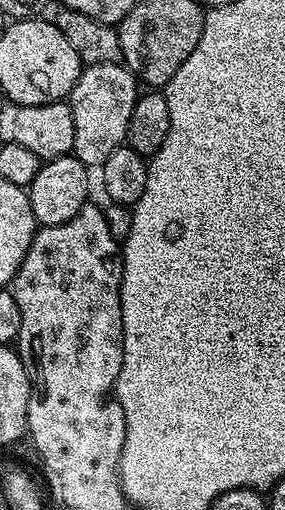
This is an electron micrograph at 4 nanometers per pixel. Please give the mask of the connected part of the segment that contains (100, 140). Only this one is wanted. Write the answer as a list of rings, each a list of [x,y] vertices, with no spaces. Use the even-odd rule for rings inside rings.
[[[121,63],[87,64],[83,67],[76,86],[68,97],[72,122],[76,122],[76,138],[72,154],[81,164],[101,166],[108,158],[108,154],[112,154],[112,150],[126,144],[128,118],[132,118],[132,110],[139,95],[139,81],[134,73]]]

